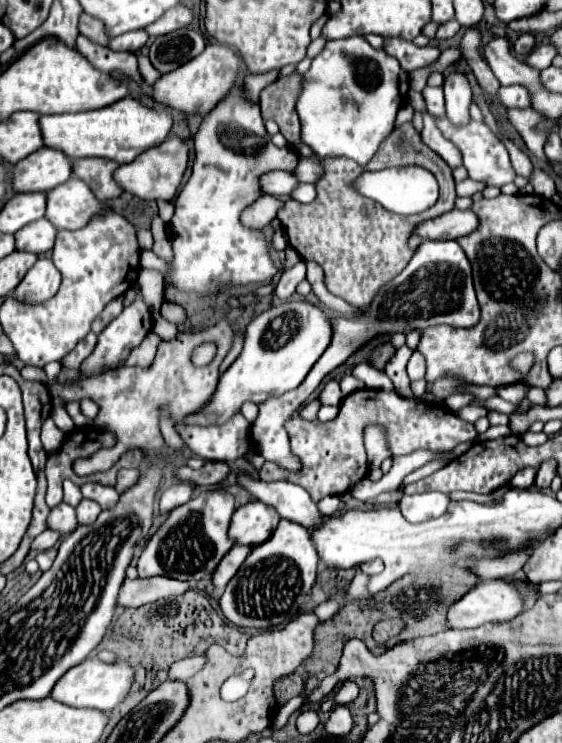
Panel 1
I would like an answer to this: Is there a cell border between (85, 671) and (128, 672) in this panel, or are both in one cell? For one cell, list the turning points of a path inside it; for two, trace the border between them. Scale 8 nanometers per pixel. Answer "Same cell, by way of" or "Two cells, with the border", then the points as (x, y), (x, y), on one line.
Same cell, by way of (106, 680)

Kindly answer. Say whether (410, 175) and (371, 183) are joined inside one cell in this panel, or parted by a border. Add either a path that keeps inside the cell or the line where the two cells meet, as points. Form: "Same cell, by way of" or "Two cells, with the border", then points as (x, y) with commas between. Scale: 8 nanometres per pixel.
Same cell, by way of (391, 183)

